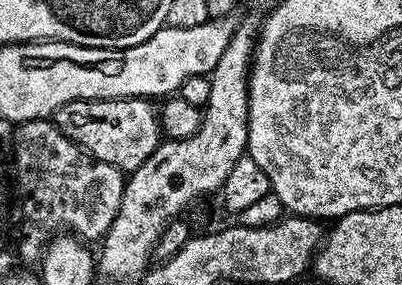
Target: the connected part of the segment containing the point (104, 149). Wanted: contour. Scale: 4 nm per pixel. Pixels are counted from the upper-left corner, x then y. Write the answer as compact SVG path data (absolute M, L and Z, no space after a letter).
M149 99L73 100L60 106L52 119L69 140L81 144L95 160L108 162L129 174L138 168L160 143L160 116Z

